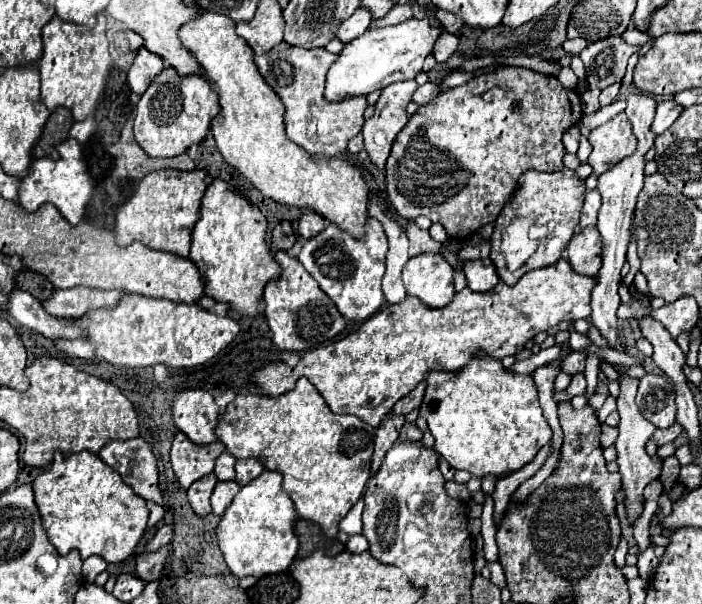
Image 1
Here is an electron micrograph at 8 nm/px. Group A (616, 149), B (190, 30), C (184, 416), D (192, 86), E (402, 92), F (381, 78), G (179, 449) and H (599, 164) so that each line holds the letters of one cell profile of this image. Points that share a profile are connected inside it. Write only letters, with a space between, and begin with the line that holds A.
A H
B
C
D
E
F
G

